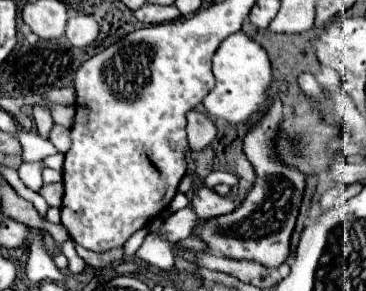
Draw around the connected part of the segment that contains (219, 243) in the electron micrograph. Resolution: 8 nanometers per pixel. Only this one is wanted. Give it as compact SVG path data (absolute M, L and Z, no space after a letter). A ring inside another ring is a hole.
M274 98L264 116L244 136L244 154L256 170L256 184L246 200L232 214L200 222L196 232L208 244L210 252L220 252L234 260L258 260L266 268L278 268L290 254L290 236L296 226L298 210L304 198L304 176L274 158L274 136L282 122L280 98Z

